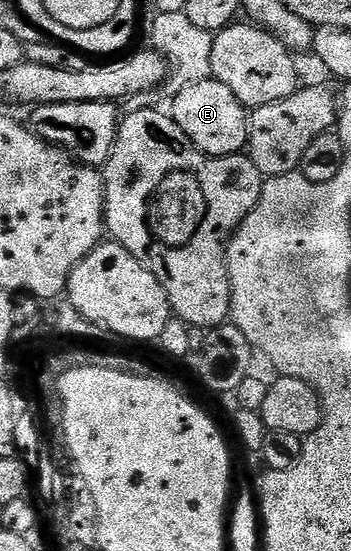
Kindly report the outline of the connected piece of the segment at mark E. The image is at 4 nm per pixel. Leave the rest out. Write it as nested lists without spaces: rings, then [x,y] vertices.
[[[214,77],[190,84],[173,95],[172,117],[178,129],[207,158],[219,158],[239,153],[246,144],[248,110],[236,100],[236,95]]]

